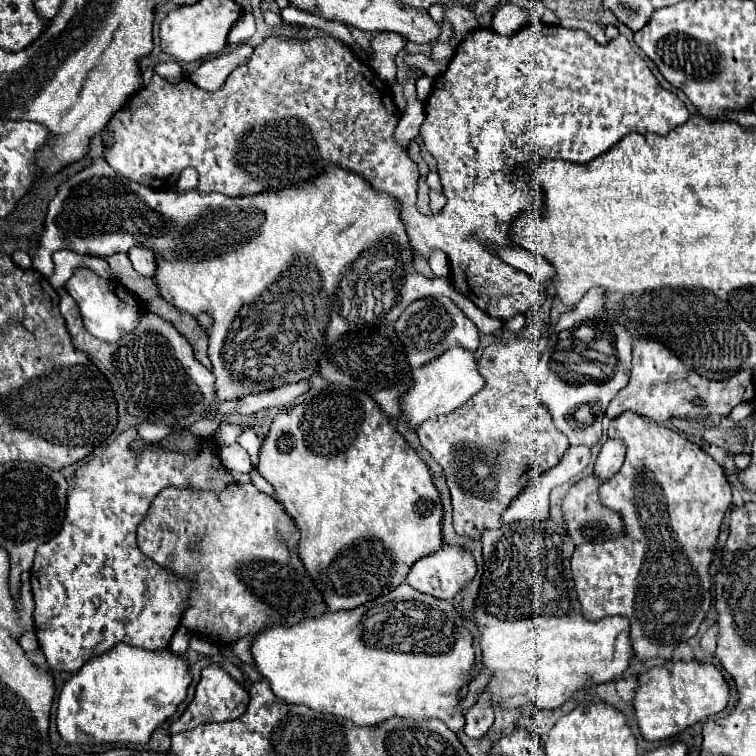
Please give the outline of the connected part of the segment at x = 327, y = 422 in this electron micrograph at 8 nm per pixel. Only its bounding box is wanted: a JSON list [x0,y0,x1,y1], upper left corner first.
[258,385,442,611]

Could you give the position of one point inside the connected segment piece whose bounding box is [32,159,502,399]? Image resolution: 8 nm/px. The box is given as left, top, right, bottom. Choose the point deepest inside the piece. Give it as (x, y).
(286, 272)

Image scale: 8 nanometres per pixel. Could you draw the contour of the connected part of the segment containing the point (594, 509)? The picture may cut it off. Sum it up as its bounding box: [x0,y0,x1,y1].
[562,475,624,545]

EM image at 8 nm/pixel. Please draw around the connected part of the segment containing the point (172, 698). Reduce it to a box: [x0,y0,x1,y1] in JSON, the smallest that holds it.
[56,643,192,745]

